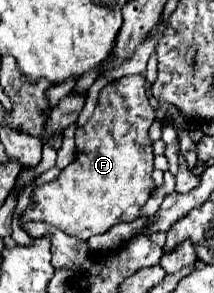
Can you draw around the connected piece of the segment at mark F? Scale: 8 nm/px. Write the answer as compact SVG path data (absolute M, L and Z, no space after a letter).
M134 74L118 78L106 84L100 90L100 98L92 118L82 126L76 128L76 158L68 164L62 174L44 186L34 188L30 196L30 204L22 214L22 222L46 222L50 226L60 228L68 236L76 236L78 240L88 240L90 236L108 232L118 222L130 222L140 214L140 208L148 202L154 180L154 152L152 142L148 138L148 128L154 122L154 108L148 102L146 94L146 76Z

